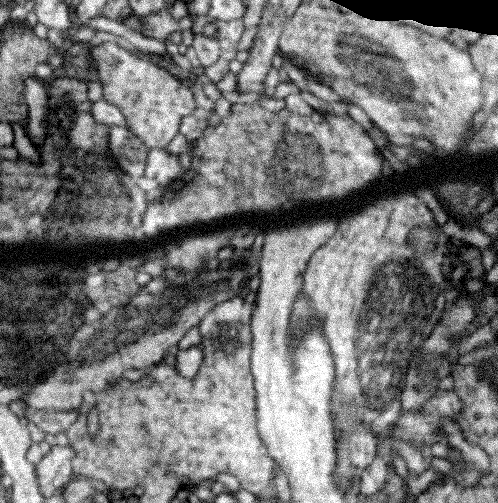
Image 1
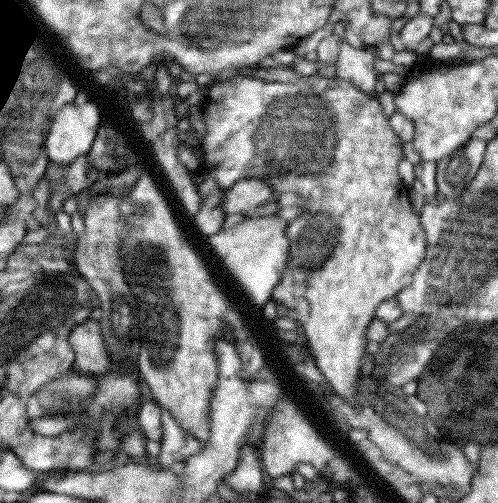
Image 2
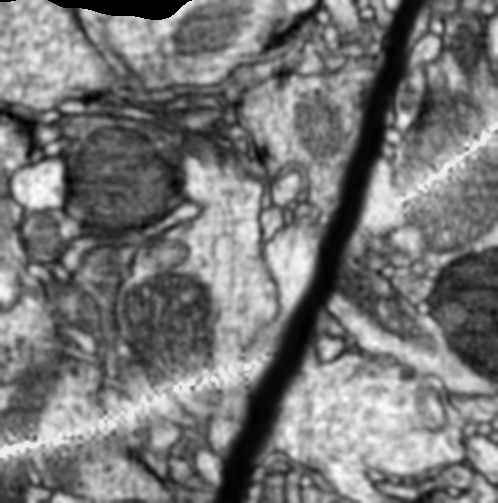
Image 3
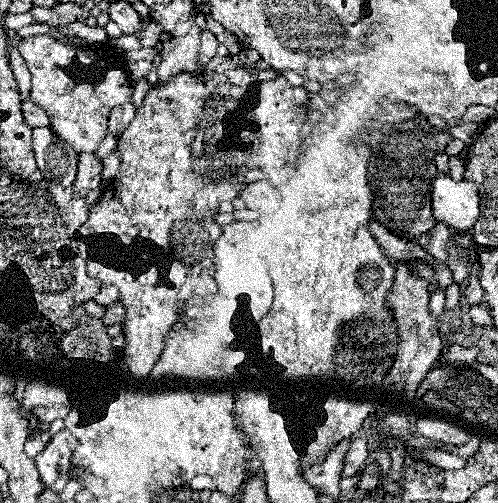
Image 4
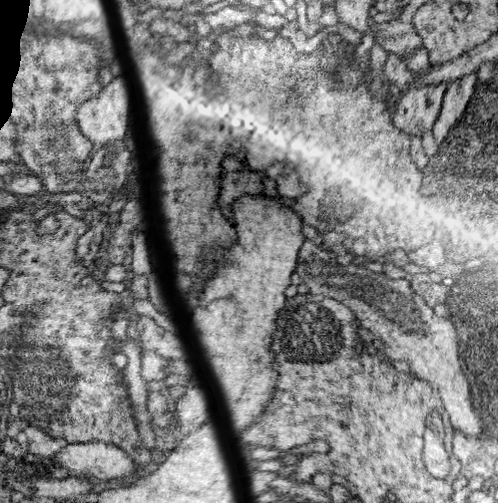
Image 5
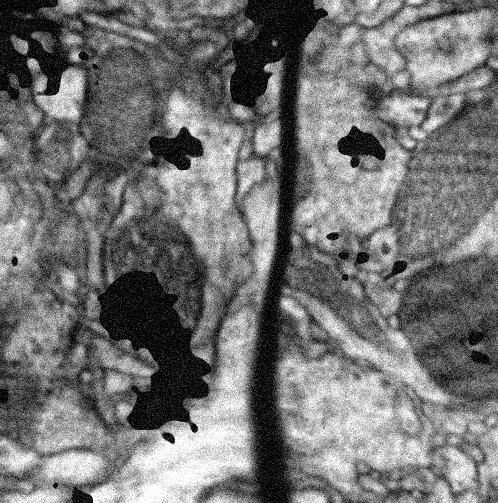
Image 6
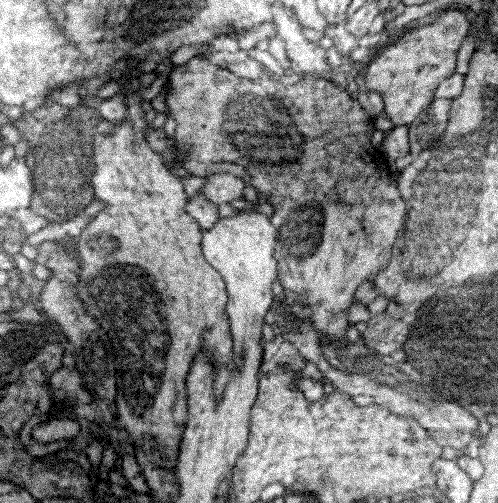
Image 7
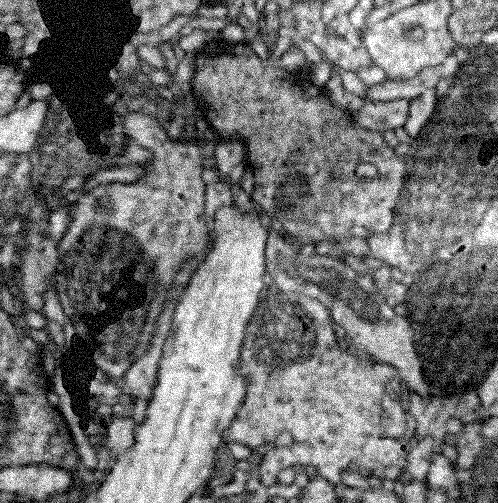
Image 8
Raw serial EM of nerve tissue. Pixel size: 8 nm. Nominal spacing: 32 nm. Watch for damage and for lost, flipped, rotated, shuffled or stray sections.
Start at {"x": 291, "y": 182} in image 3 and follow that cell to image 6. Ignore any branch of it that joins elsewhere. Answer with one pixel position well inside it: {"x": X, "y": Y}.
{"x": 266, "y": 139}

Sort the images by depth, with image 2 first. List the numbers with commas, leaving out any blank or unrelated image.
2, 4, 7, 1, 3, 6, 5, 8

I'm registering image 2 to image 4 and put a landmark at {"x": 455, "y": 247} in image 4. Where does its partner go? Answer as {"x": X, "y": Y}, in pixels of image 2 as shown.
{"x": 62, "y": 179}

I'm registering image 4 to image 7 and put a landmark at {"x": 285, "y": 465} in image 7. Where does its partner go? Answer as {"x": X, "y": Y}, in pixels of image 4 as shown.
{"x": 192, "y": 457}

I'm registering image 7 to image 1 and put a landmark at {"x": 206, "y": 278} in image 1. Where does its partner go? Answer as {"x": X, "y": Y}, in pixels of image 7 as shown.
{"x": 311, "y": 322}

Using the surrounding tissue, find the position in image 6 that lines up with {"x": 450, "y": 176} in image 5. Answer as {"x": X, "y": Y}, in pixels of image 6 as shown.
{"x": 443, "y": 155}

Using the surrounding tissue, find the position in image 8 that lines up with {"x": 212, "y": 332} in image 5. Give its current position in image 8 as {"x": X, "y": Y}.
{"x": 185, "y": 350}

